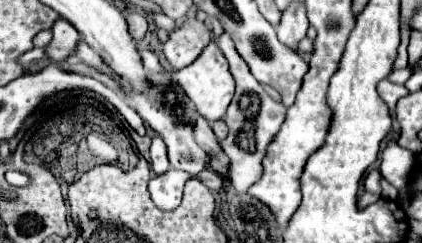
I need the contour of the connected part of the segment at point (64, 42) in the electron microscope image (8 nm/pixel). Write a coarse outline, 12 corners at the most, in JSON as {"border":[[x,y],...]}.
{"border":[[67,20],[53,24],[47,58],[71,58],[79,32]]}

